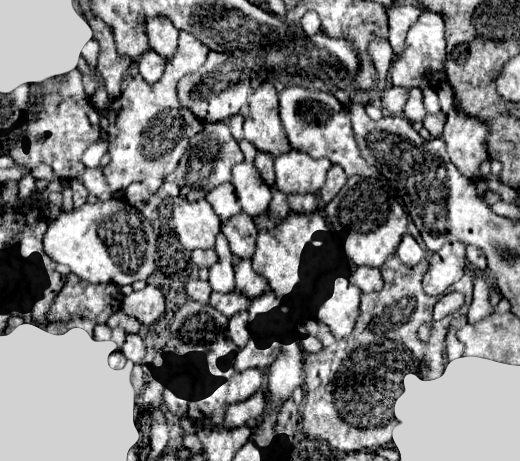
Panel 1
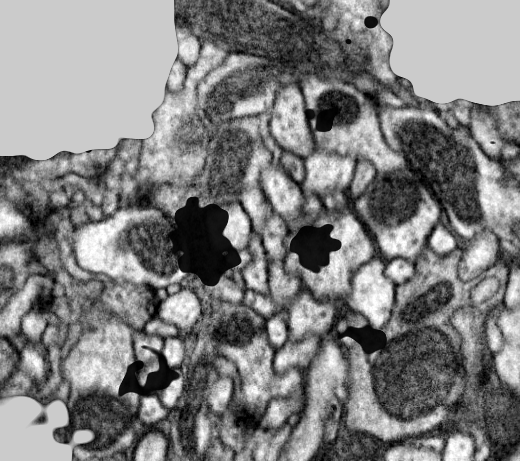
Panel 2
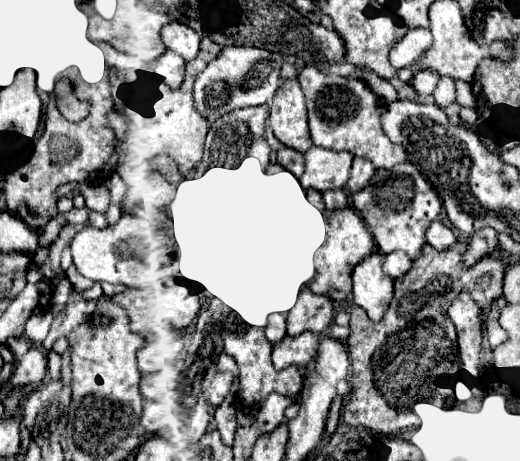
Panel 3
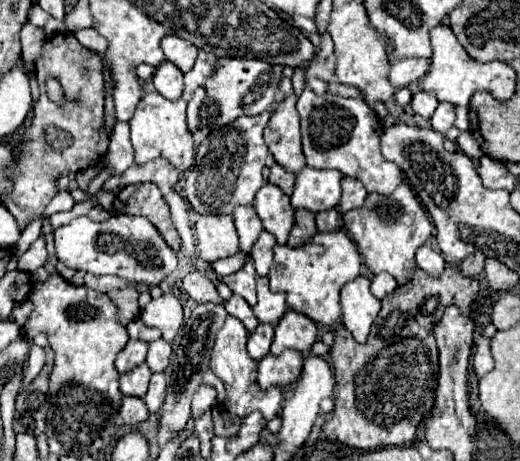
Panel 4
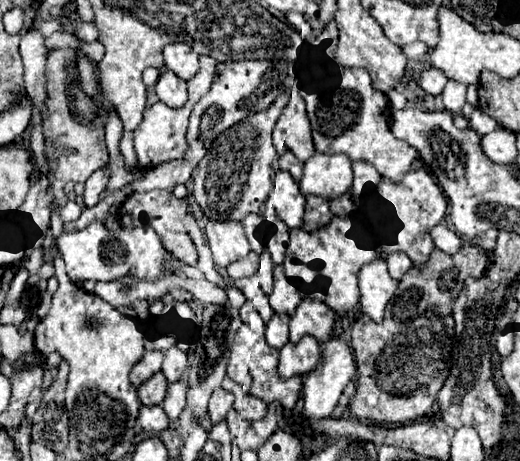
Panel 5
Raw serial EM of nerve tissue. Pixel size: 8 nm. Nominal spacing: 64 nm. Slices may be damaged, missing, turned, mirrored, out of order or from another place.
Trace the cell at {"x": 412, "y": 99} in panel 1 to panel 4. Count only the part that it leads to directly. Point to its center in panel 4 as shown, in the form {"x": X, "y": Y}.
{"x": 443, "y": 119}

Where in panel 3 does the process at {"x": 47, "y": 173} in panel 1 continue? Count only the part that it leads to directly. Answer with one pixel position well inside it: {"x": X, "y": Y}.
{"x": 97, "y": 197}

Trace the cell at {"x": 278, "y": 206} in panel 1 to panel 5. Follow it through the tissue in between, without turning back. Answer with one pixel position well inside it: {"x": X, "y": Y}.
{"x": 318, "y": 214}

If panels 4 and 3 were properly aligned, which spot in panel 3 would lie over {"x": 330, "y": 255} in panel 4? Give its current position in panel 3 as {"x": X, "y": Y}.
{"x": 341, "y": 238}

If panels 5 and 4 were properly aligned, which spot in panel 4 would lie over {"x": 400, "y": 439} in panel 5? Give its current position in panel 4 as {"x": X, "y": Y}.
{"x": 376, "y": 460}

